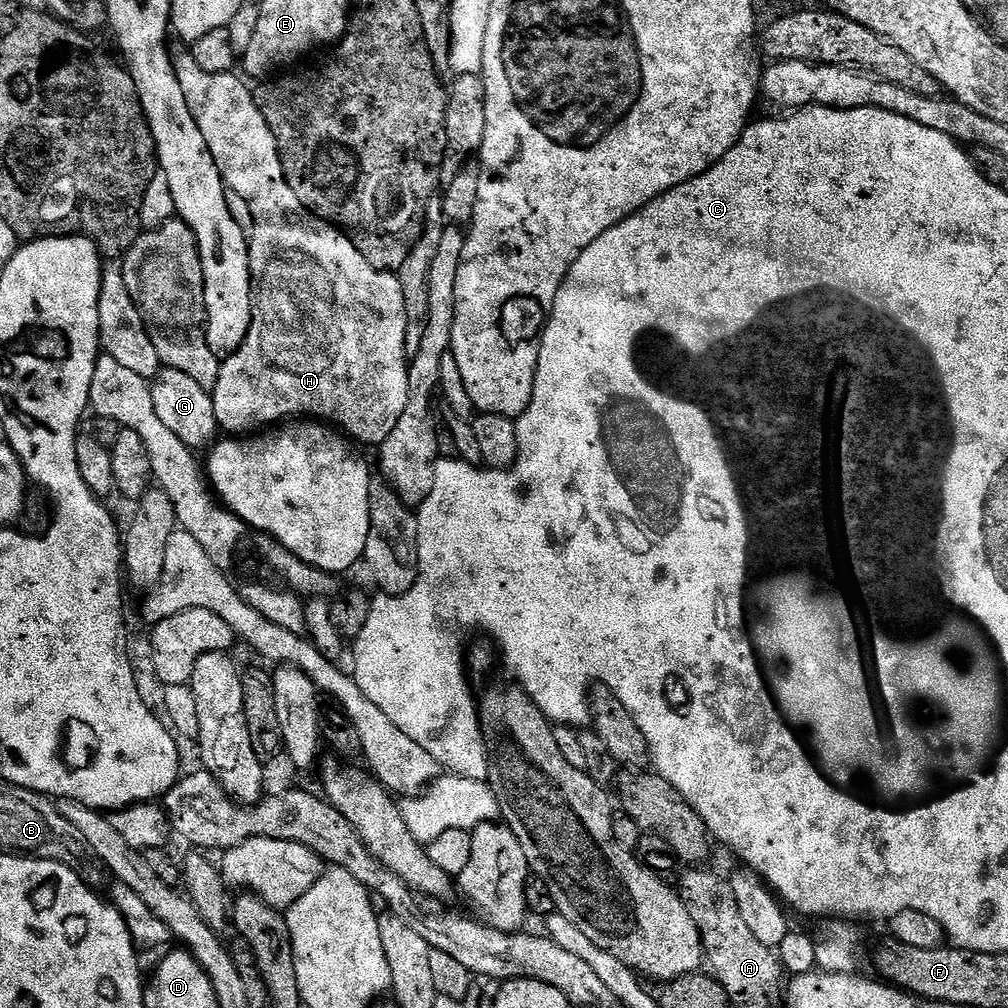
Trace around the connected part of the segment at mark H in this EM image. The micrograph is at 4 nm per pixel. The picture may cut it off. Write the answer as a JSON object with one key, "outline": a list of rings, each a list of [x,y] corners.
{"outline":[[[187,47],[175,49],[172,65],[178,74],[178,83],[182,85],[182,94],[186,94],[186,106],[190,106],[190,114],[194,114],[194,122],[198,122],[198,130],[202,130],[202,138],[206,138],[206,146],[218,166],[220,177],[224,179],[225,189],[238,194],[241,198],[246,198],[246,206],[250,206],[250,214],[254,218],[254,226],[248,242],[250,274],[252,275],[252,321],[248,337],[244,339],[242,346],[233,356],[227,357],[221,363],[216,385],[210,389],[217,425],[223,431],[225,428],[228,431],[225,433],[228,434],[252,434],[257,430],[264,430],[269,426],[291,421],[288,420],[291,416],[300,416],[296,418],[315,418],[317,421],[335,426],[345,437],[351,438],[357,445],[379,446],[384,444],[386,438],[390,438],[390,430],[394,430],[394,426],[398,426],[398,418],[402,418],[402,410],[406,410],[410,394],[410,382],[408,381],[410,356],[406,352],[406,300],[402,294],[399,275],[380,272],[374,266],[370,266],[370,262],[366,262],[366,258],[362,258],[362,254],[356,249],[354,242],[347,234],[329,224],[328,221],[320,219],[319,216],[312,215],[301,206],[297,196],[294,195],[294,190],[290,190],[290,186],[286,182],[280,155],[274,142],[274,134],[270,134],[270,126],[266,126],[266,118],[262,118],[262,114],[258,110],[253,89],[251,87],[248,89],[243,84],[245,81],[239,75],[236,77],[236,74],[232,72],[206,74],[206,70],[202,70],[202,66],[198,66],[198,62],[194,62],[191,51]]]}

